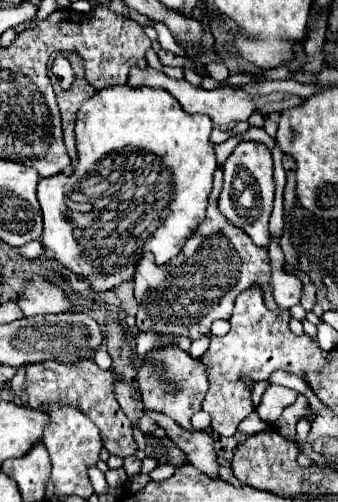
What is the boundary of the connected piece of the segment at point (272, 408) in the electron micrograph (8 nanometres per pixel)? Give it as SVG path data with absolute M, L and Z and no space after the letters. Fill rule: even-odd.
M268 386L266 392L262 394L260 404L256 406L256 414L264 422L274 424L280 418L280 414L284 412L284 408L296 402L296 396L298 396L296 390L288 390L284 386Z

